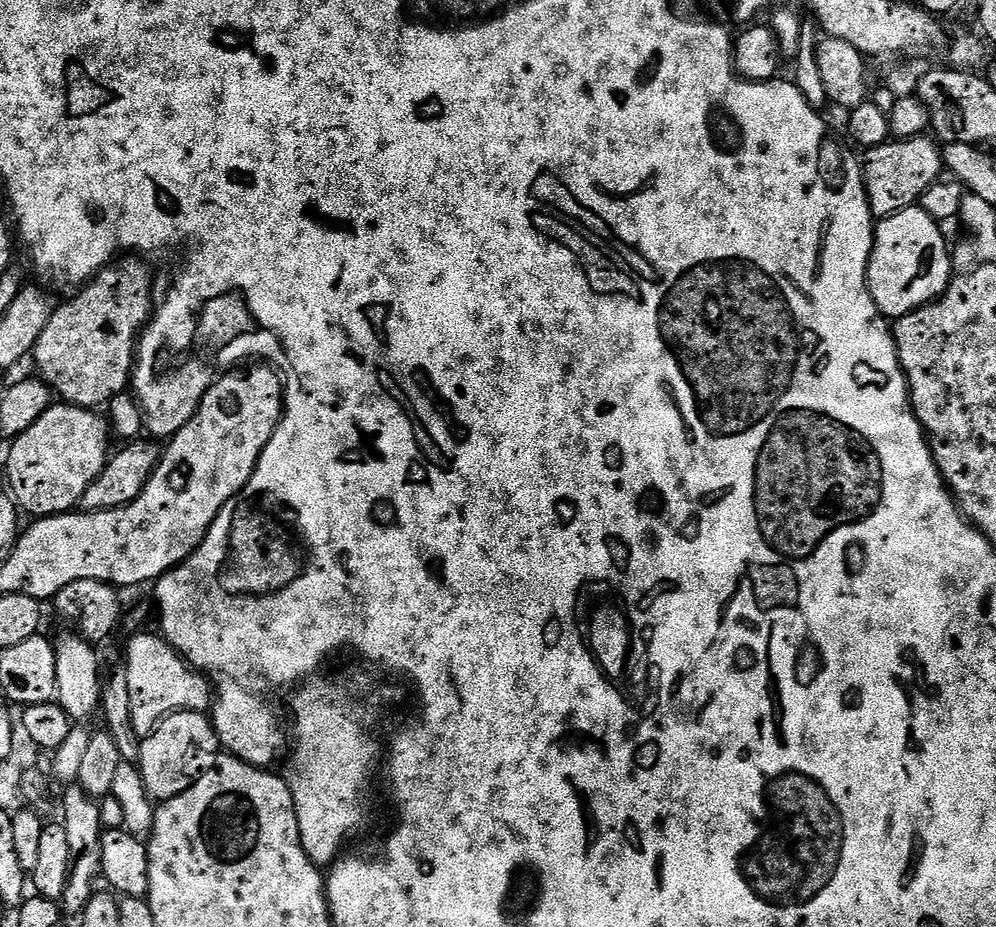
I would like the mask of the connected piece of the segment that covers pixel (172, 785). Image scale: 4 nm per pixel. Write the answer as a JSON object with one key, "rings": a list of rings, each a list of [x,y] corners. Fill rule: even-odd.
{"rings":[[[175,712],[160,723],[150,735],[141,739],[138,767],[149,797],[163,802],[190,786],[205,771],[207,756],[215,757],[221,751],[220,739],[211,719],[202,712]]]}

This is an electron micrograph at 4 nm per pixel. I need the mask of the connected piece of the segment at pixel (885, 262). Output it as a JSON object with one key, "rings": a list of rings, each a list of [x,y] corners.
{"rings":[[[913,206],[902,210],[898,214],[888,216],[885,220],[879,221],[875,225],[874,235],[872,238],[872,253],[868,259],[868,289],[870,294],[874,298],[874,302],[878,306],[878,310],[886,318],[899,318],[910,314],[911,312],[917,312],[919,308],[923,308],[926,304],[931,304],[932,301],[936,300],[941,294],[948,288],[948,283],[952,281],[954,275],[954,269],[952,269],[952,256],[948,253],[948,244],[944,241],[944,232],[941,225],[934,218],[930,218],[930,214],[926,214],[926,210],[919,206]]]}

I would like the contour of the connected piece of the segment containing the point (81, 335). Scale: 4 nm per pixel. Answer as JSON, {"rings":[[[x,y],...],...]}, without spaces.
{"rings":[[[124,258],[97,272],[79,289],[73,300],[53,311],[46,330],[38,338],[34,349],[39,379],[43,380],[63,403],[76,408],[103,409],[112,399],[129,387],[136,366],[138,337],[154,315],[152,304],[152,276],[140,258]]]}

